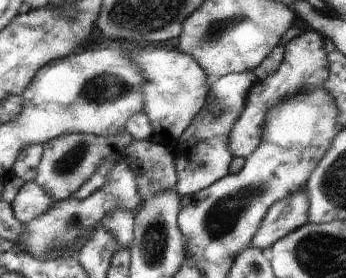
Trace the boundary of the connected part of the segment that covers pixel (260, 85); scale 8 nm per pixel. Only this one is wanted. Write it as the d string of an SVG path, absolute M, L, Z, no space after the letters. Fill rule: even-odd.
M306 29L285 44L283 62L280 67L266 79L256 81L249 91L244 111L233 125L229 135L229 148L234 156L248 157L259 145L262 139L262 129L266 119L266 111L282 99L310 88L322 88L329 76L329 61L326 42L319 32Z

